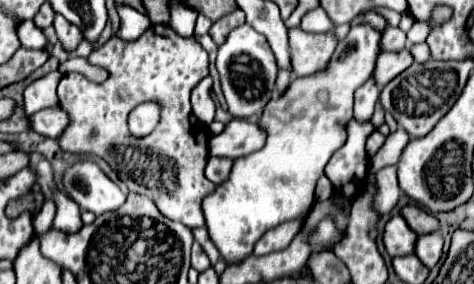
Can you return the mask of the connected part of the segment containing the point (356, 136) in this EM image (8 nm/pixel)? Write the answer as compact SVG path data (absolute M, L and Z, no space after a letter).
M352 120L348 124L346 144L338 152L334 152L326 166L326 176L330 178L332 186L344 196L356 196L366 184L368 154L364 144L372 130L374 126L370 122L358 124L356 120Z

